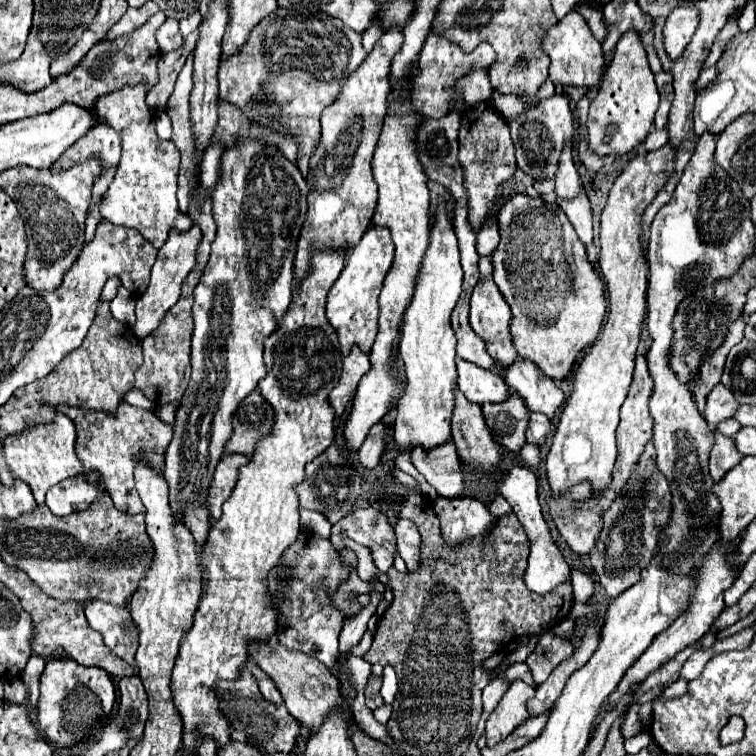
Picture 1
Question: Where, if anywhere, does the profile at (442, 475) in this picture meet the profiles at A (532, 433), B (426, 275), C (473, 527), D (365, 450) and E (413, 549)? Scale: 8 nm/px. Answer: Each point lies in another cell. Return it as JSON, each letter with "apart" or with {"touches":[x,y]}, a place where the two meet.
{"A":"apart","B":{"touches":[428,449]},"C":{"touches":[449,497]},"D":"apart","E":"apart"}

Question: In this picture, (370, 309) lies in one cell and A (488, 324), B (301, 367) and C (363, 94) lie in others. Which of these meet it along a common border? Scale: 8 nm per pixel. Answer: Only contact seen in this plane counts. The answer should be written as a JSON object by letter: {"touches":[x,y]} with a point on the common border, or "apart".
{"A":"apart","B":{"touches":[325,308]},"C":{"touches":[360,239]}}

